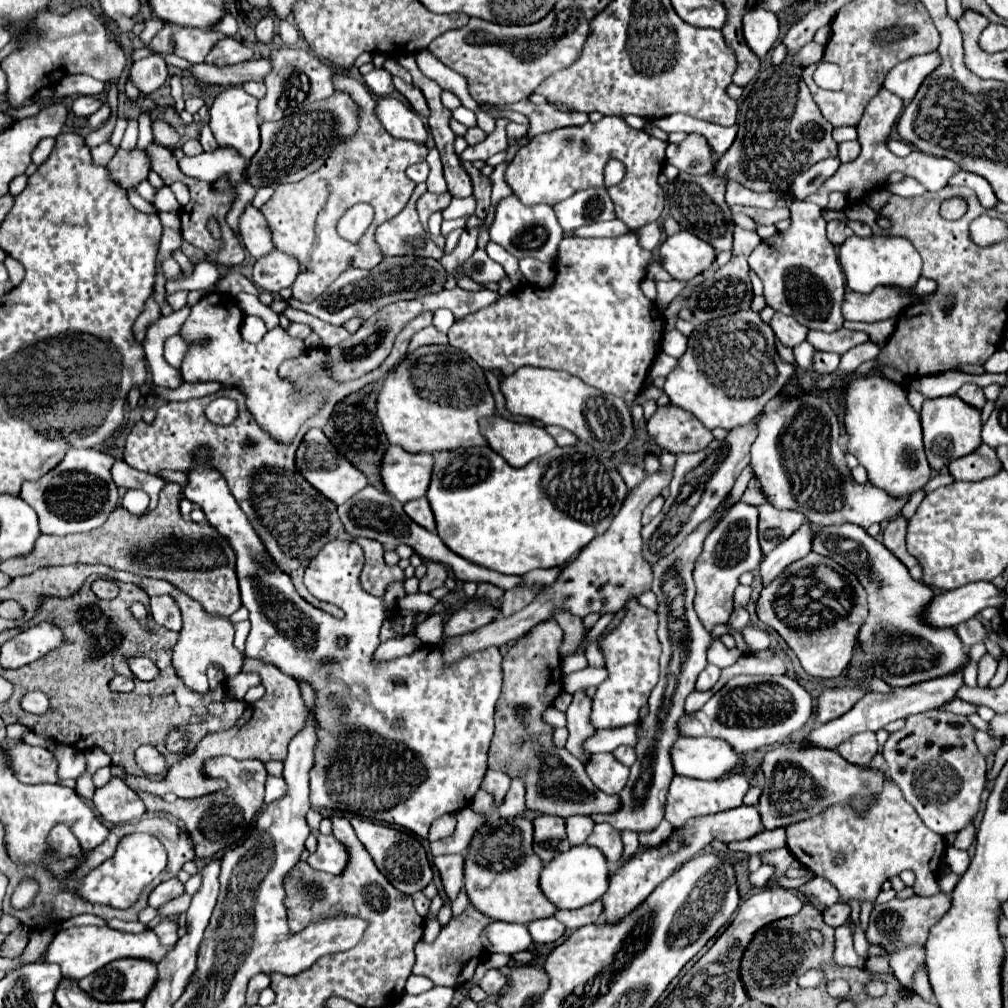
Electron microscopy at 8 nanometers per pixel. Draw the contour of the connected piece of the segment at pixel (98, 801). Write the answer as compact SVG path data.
M113 776L107 786L95 790L93 804L99 810L101 818L111 824L127 824L145 816L143 802L119 776Z

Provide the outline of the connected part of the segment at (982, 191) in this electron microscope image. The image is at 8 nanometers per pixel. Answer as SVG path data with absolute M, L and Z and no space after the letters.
M961 172L961 174L955 174L951 180L949 180L951 186L969 186L977 192L977 198L979 202L985 206L985 208L995 208L999 204L991 184L979 176L979 174L971 174L971 172Z

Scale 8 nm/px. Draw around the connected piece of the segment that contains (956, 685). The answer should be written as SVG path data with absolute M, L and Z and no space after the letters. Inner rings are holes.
M957 670L955 674L947 674L943 678L917 682L917 684L911 684L911 686L905 686L905 688L893 688L891 694L867 694L847 714L843 714L839 718L833 718L831 722L827 722L823 726L817 726L805 738L803 744L805 746L819 746L819 748L825 748L825 750L837 750L837 746L841 746L843 740L847 740L847 738L851 738L859 732L865 732L865 730L877 732L885 724L889 724L897 718L905 718L909 714L917 714L917 712L925 712L925 710L931 710L931 708L945 706L947 702L955 700L955 694L961 686L963 686L963 672Z

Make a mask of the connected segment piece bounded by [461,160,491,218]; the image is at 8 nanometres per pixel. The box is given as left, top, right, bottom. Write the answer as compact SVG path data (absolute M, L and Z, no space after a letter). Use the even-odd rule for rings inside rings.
M461 160L461 162L463 162L463 166L465 166L465 170L467 170L469 178L471 178L471 184L473 184L473 196L477 200L475 214L479 218L485 218L487 212L489 212L489 206L491 206L491 182L477 168L473 168L471 162L467 162L467 160Z

